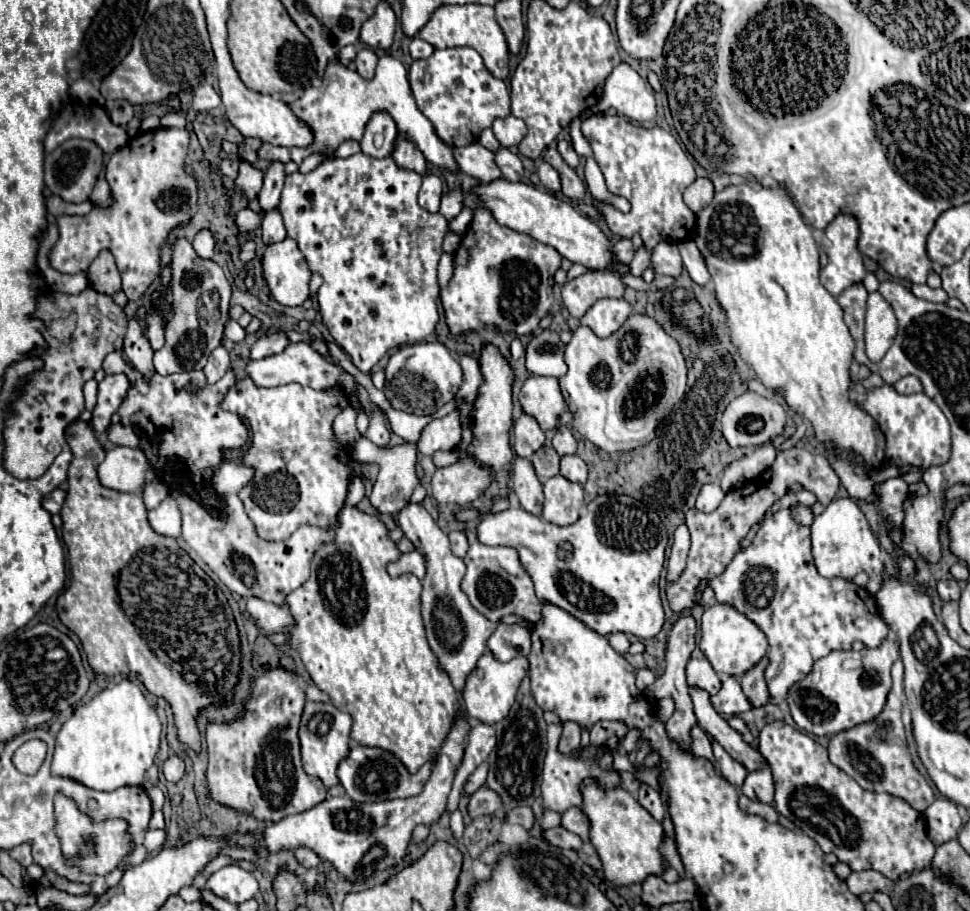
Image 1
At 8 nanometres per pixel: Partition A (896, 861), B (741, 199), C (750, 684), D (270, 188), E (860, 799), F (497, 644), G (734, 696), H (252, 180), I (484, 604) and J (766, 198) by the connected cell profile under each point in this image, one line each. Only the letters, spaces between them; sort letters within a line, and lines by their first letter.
A E
B J
C
D
F
G
H
I

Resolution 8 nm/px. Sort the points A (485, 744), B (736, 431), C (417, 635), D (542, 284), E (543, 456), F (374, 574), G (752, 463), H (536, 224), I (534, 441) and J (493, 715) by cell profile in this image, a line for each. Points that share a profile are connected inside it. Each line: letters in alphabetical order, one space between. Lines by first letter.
A
B
C F
D
E
G
H
I
J

